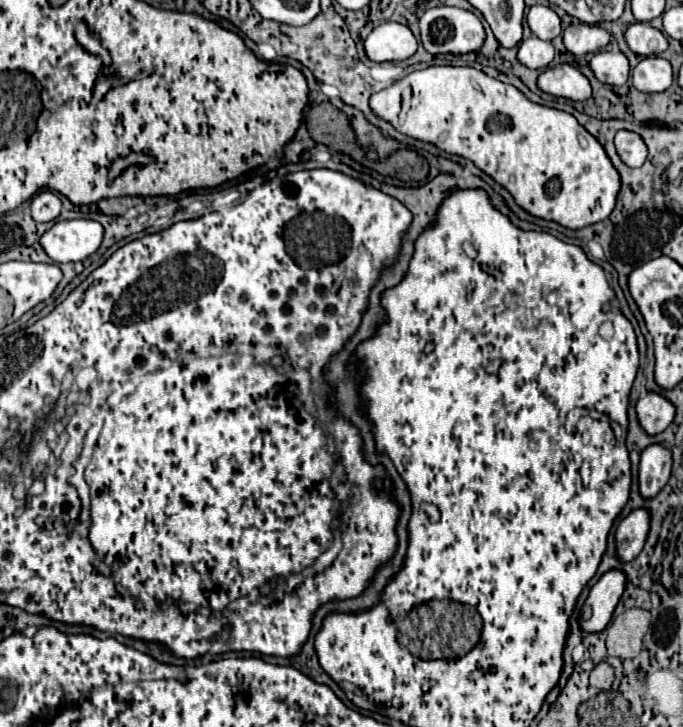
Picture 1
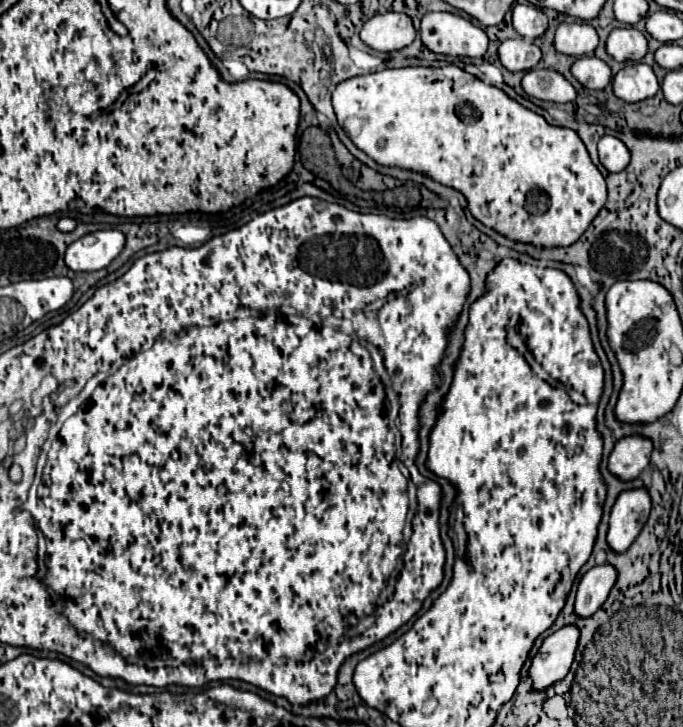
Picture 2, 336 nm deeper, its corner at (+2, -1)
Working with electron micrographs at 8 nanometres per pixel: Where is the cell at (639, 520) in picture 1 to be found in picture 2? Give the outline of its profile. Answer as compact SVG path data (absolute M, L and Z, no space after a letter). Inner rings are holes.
M609 563L595 565L589 569L577 589L577 601L575 601L575 611L581 617L593 615L607 599L609 591L613 589L617 581L617 569Z

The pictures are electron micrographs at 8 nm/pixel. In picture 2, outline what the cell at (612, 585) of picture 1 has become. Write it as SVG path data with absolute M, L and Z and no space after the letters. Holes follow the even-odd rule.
M565 625L543 641L529 669L535 689L545 689L569 673L575 659L579 635L581 633L577 625Z

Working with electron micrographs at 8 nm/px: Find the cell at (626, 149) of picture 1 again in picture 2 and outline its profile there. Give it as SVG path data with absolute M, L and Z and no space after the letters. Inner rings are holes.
M605 135L599 141L599 161L603 163L603 167L611 173L619 173L629 165L629 149L625 147L623 141L619 141L617 137L609 137Z

